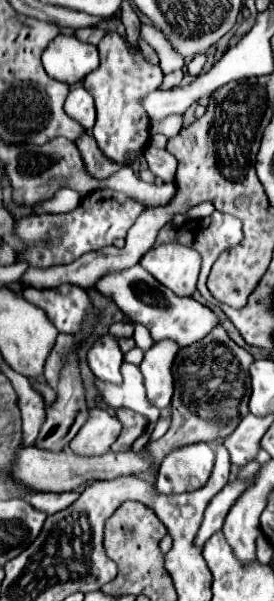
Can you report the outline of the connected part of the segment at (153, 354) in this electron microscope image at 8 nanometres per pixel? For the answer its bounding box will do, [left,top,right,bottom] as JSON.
[140,341,180,409]

